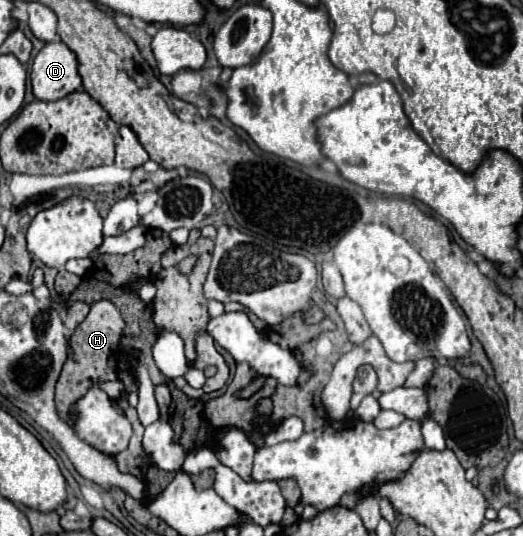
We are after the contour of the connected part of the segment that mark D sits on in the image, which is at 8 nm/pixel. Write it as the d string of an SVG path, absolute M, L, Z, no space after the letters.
M63 42L45 44L33 60L31 90L37 100L59 100L81 88L77 58Z

